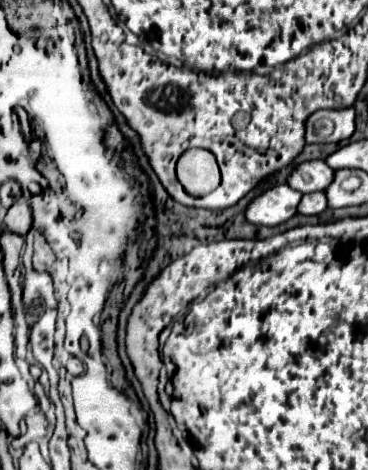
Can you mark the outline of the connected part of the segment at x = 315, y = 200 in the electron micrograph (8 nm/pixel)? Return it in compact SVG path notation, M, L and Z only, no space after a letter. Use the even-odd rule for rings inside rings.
M322 191L318 193L306 193L298 205L300 215L318 215L326 209L326 195Z

